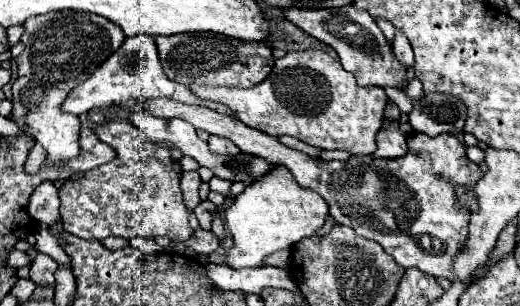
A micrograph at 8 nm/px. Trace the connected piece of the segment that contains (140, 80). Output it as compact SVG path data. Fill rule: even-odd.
M136 34L136 36L126 38L122 42L122 46L100 68L96 68L90 74L90 78L80 82L68 94L62 110L80 116L80 114L90 112L90 110L100 110L100 108L122 104L130 98L170 98L170 100L176 100L176 102L182 102L182 104L202 105L219 113L234 116L232 110L224 104L210 100L200 100L186 86L180 86L180 84L168 80L166 74L162 72L162 66L160 66L154 36L148 36L148 34Z

